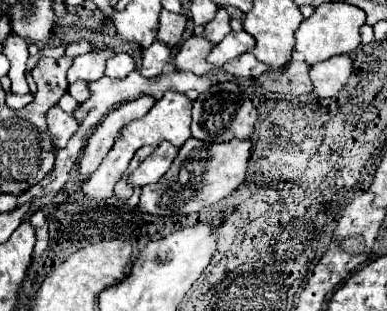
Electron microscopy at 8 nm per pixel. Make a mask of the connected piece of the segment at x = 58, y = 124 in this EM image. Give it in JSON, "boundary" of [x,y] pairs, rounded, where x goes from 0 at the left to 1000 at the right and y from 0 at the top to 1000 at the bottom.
{"boundary":[[[147,338],[132,344],[132,350],[116,363],[116,383],[121,383],[121,428],[127,428],[127,441],[132,441],[137,473],[142,473],[142,479],[163,479],[163,473],[173,466],[178,441],[199,421],[199,402],[204,402],[204,395],[199,395],[178,363],[158,357]]]}

